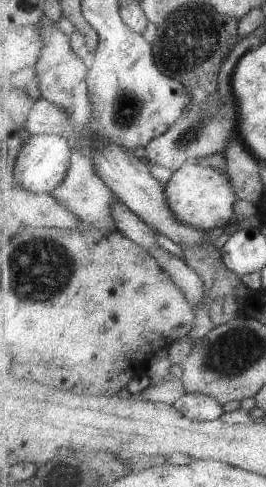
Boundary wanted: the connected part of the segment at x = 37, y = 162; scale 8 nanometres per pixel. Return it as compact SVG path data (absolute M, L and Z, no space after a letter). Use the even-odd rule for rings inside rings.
M31 134L17 159L16 177L20 184L29 189L31 193L55 193L68 177L73 153L70 142L63 135Z

